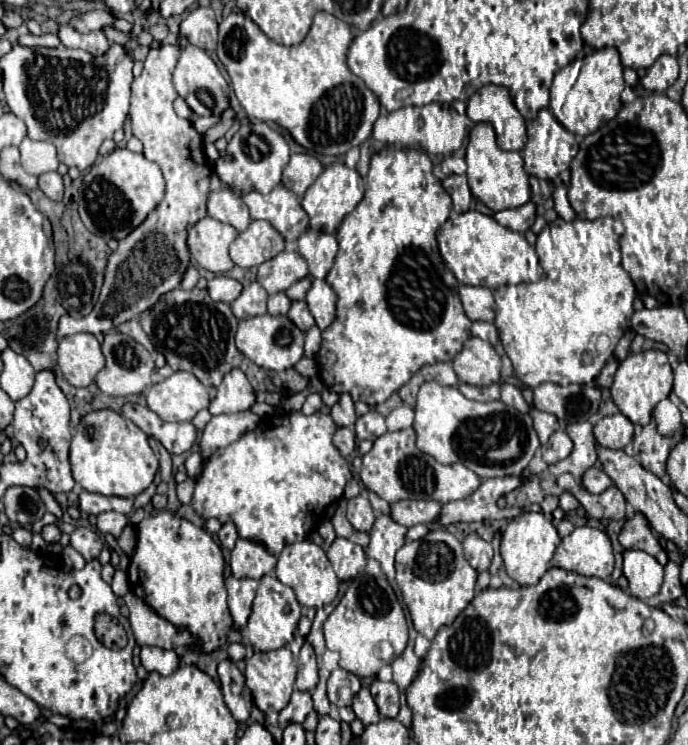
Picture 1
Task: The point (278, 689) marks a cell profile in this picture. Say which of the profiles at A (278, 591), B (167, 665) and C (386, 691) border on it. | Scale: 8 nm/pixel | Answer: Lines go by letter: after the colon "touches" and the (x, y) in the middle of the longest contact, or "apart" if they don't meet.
A: touches (268, 651)
B: apart
C: apart

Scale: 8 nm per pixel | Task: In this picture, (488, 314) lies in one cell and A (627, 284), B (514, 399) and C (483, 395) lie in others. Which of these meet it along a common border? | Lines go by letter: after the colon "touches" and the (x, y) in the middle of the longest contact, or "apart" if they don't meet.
A: touches (495, 306)
B: apart
C: apart

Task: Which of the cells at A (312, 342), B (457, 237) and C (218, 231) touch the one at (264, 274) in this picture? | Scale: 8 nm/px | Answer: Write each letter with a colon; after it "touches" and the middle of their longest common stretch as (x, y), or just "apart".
A: apart
B: apart
C: apart

